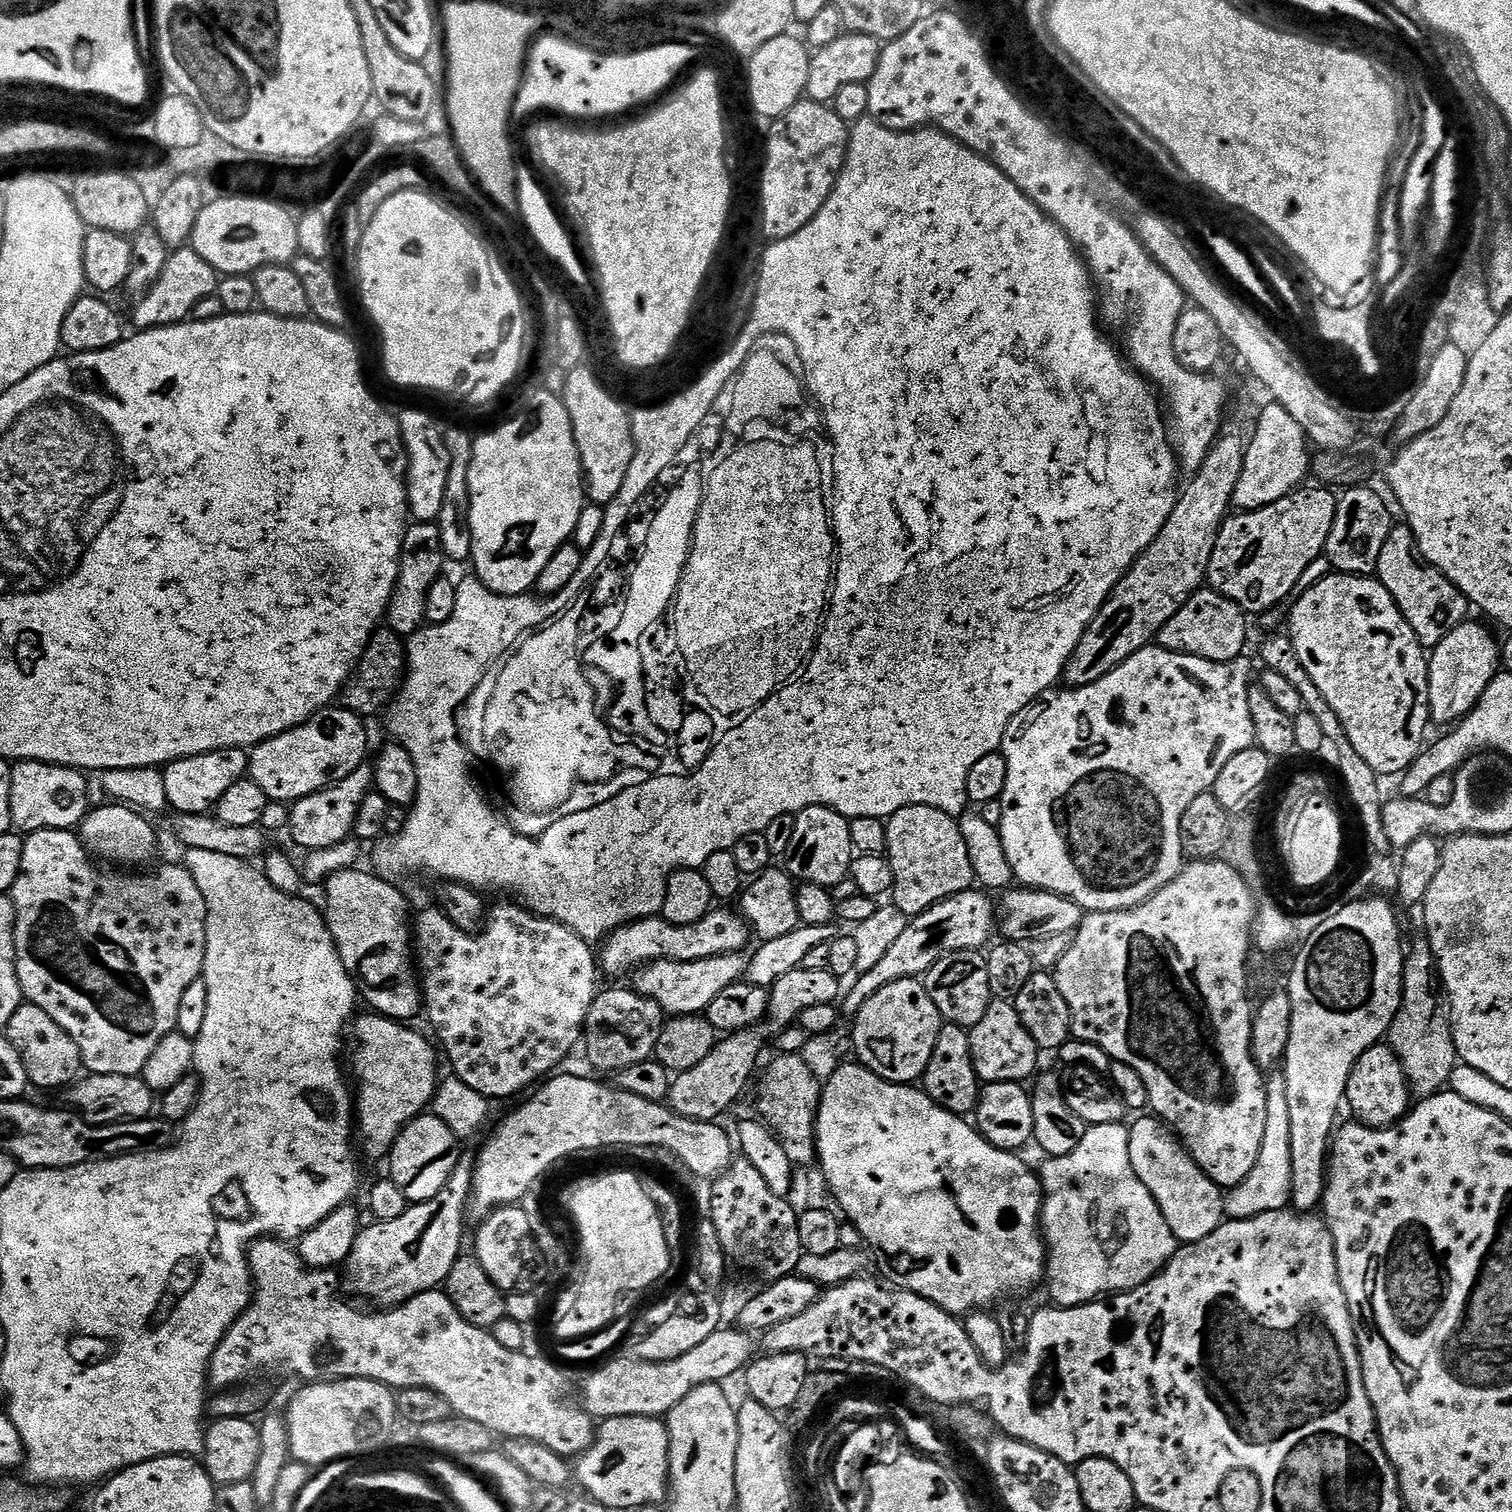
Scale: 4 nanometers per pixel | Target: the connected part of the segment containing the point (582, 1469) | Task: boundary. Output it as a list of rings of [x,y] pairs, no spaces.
[[[623,1416],[603,1421],[590,1447],[575,1457],[574,1476],[591,1499],[609,1510],[659,1505],[670,1492],[667,1423],[654,1416]]]

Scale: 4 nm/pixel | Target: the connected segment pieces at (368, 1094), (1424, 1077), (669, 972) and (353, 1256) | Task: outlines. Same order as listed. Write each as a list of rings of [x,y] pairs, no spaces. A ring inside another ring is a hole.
[[[379,1014],[367,1015],[357,1015],[354,1020],[354,1120],[358,1125],[358,1140],[364,1143],[365,1154],[384,1158],[392,1151],[400,1129],[431,1105],[438,1083],[438,1048],[431,1039],[428,1041],[422,1033],[415,1032],[407,1023]]]
[[[1427,939],[1416,940],[1412,944],[1412,949],[1410,947],[1407,949],[1404,958],[1404,989],[1400,999],[1400,1009],[1390,1026],[1386,1043],[1391,1048],[1392,1053],[1402,1062],[1411,1091],[1420,1098],[1432,1096],[1435,1092],[1441,1091],[1449,1083],[1451,1072],[1458,1065],[1456,1044],[1452,1041],[1450,1012],[1442,999],[1440,967],[1436,964],[1436,959]]]
[[[726,952],[694,962],[653,960],[651,964],[642,964],[631,973],[630,987],[632,991],[658,1002],[669,1017],[695,1016],[707,1013],[710,1002],[714,1002],[714,998],[718,998],[726,986],[737,983],[747,971],[748,956],[744,952]]]
[[[468,1154],[461,1155],[446,1186],[442,1186],[442,1190],[434,1194],[434,1198],[421,1204],[409,1204],[405,1213],[398,1218],[389,1221],[376,1220],[370,1223],[372,1225],[369,1228],[368,1225],[361,1227],[360,1233],[356,1235],[354,1250],[350,1250],[348,1259],[342,1265],[342,1280],[346,1288],[348,1284],[354,1295],[369,1300],[372,1306],[380,1310],[394,1308],[418,1294],[439,1289],[447,1281],[450,1266],[454,1266],[454,1262],[462,1254],[460,1243],[464,1240],[468,1198],[472,1194],[473,1167],[473,1157],[468,1157]]]

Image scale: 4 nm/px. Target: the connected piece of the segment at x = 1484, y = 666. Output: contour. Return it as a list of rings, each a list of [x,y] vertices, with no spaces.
[[[1465,622],[1450,630],[1428,656],[1428,715],[1431,723],[1455,725],[1474,710],[1488,683],[1501,671],[1501,645],[1488,628]]]

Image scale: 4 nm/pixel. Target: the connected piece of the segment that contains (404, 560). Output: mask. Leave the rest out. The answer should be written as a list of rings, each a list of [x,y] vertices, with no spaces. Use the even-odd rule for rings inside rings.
[[[412,522],[404,530],[404,550],[400,554],[400,573],[394,586],[394,594],[388,603],[387,627],[402,637],[410,637],[425,627],[426,594],[439,576],[445,575],[446,557],[442,550],[442,538],[434,522]]]

